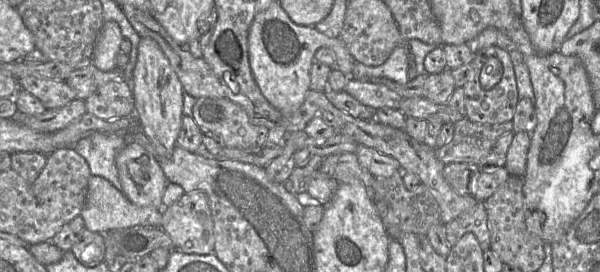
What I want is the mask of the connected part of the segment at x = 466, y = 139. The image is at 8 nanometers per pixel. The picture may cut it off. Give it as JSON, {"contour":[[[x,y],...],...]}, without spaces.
{"contour":[[[467,117],[454,124],[453,138],[436,148],[437,158],[445,165],[450,163],[476,164],[492,152],[496,140],[513,131],[512,121],[500,124],[471,122]]]}

